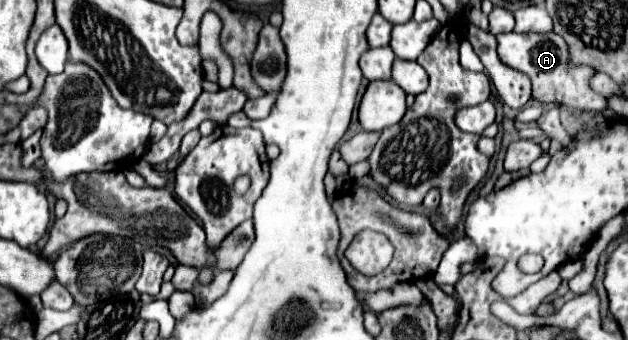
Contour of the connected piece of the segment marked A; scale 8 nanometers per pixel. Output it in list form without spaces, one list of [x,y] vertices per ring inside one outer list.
[[[510,32],[496,36],[496,40],[500,60],[510,68],[516,68],[518,72],[524,72],[532,80],[532,100],[540,104],[570,106],[578,110],[606,110],[606,98],[592,92],[592,88],[588,86],[594,70],[590,66],[568,68],[568,46],[556,32],[548,32],[548,36]]]

